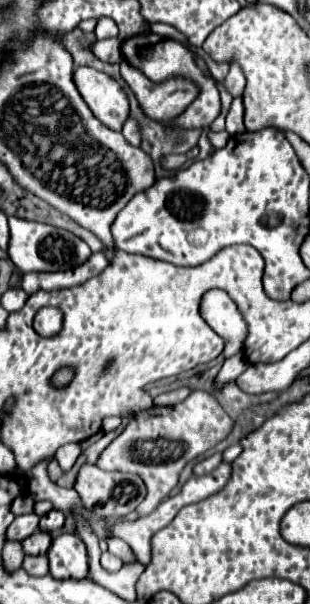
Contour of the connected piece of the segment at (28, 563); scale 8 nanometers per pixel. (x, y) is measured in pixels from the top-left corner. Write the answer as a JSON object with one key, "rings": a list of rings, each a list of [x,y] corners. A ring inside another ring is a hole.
{"rings":[[[36,555],[36,557],[24,557],[24,565],[22,569],[28,573],[28,575],[36,575],[36,577],[42,577],[48,573],[48,565],[46,565],[46,555]]]}

